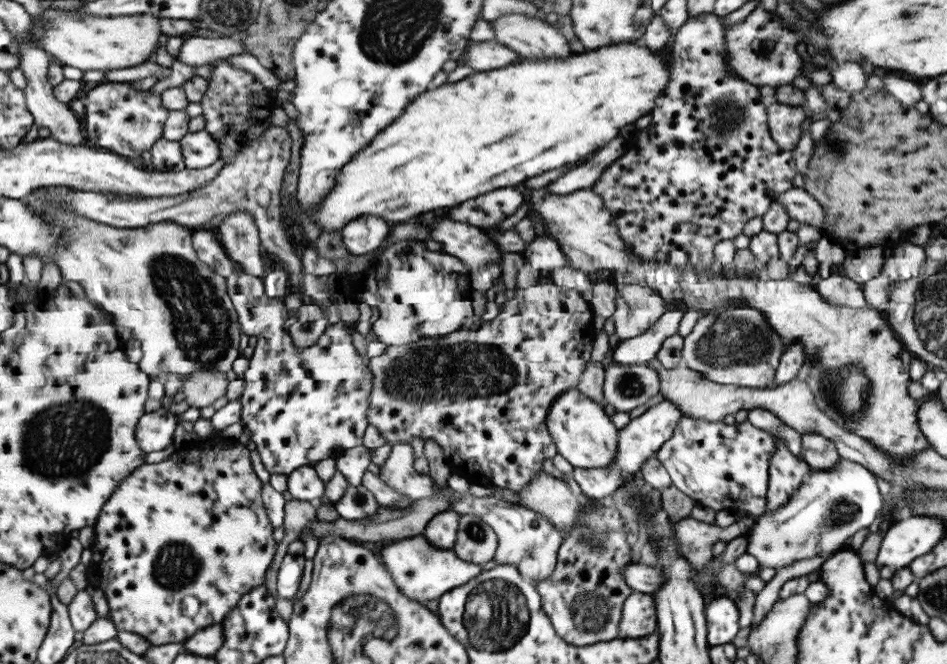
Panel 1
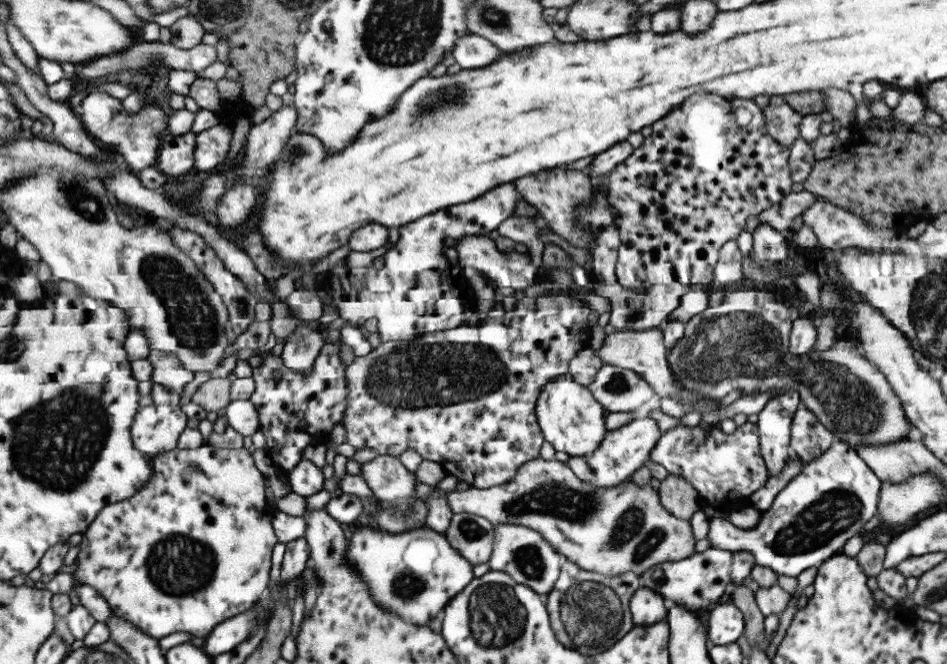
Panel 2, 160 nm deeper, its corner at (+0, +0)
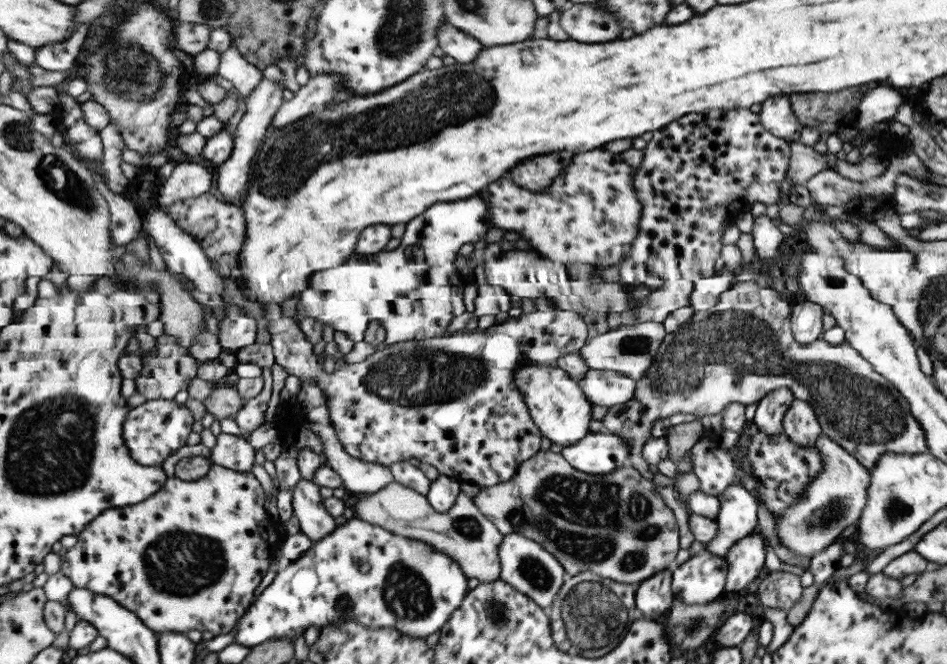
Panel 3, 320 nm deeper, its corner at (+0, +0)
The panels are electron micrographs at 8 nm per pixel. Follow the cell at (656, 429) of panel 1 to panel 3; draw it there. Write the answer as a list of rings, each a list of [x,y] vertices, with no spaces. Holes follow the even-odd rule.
[[[589,432],[576,443],[564,446],[560,456],[579,472],[609,474],[626,464],[629,453],[620,436],[610,432]]]

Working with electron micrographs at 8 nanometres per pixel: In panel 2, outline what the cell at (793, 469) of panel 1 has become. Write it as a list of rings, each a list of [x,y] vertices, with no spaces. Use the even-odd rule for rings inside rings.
[[[792,389],[771,398],[756,414],[758,449],[769,475],[780,473],[788,459],[790,422],[793,413],[800,407],[798,394]]]

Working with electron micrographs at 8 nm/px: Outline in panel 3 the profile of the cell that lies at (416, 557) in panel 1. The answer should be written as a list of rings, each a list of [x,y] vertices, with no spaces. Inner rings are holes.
[[[352,518],[346,520],[342,525],[337,525],[333,532],[327,534],[326,537],[320,538],[318,541],[312,543],[312,545],[305,550],[299,558],[282,564],[269,585],[263,589],[257,599],[250,604],[247,611],[245,611],[245,613],[241,615],[241,618],[236,622],[236,625],[234,626],[234,643],[241,644],[241,646],[253,647],[270,638],[285,637],[293,640],[295,636],[302,636],[304,630],[310,625],[317,629],[324,628],[324,626],[330,626],[330,624],[334,624],[334,620],[340,616],[340,612],[337,610],[337,603],[341,600],[346,600],[349,606],[348,616],[363,626],[369,626],[372,628],[389,627],[398,630],[401,634],[404,634],[409,638],[425,639],[429,634],[437,632],[437,630],[447,622],[449,615],[460,606],[461,601],[463,601],[463,598],[468,591],[467,579],[468,578],[465,578],[465,575],[461,572],[460,566],[453,559],[449,558],[446,554],[437,552],[432,546],[429,546],[420,540],[403,538],[397,534],[387,532],[386,530],[383,530],[383,528],[369,524],[364,520]]]

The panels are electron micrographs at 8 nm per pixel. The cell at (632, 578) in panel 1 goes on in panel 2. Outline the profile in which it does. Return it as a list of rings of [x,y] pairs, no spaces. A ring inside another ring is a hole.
[[[708,547],[702,552],[694,552],[687,558],[660,562],[640,576],[644,579],[644,586],[661,595],[667,606],[683,605],[703,612],[722,599],[725,584],[730,582],[731,559],[732,554],[729,551]]]

